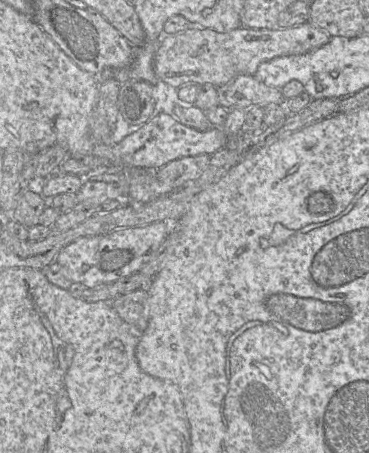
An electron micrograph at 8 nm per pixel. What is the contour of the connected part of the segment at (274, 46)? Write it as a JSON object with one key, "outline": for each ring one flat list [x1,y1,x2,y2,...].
{"outline":[[309,22,277,30,239,27,226,33,190,26,180,33,162,37,154,55,154,71,159,79,175,88,187,83,209,83,219,88,238,75,255,75,262,62,312,52,330,39,325,30]]}

